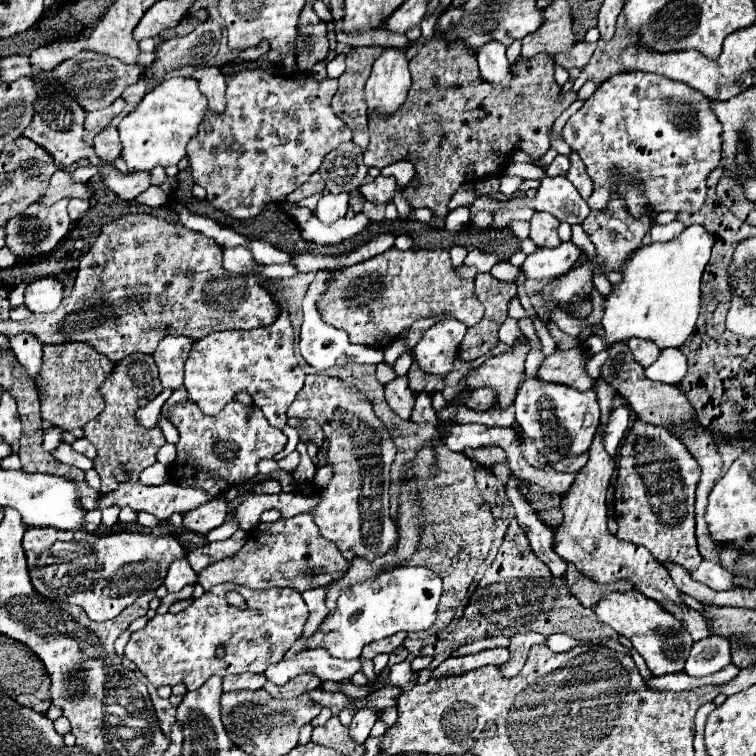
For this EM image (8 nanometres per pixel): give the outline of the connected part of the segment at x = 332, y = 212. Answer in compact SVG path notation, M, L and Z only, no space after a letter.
M324 194L314 210L314 216L324 222L324 224L332 224L340 218L344 218L348 212L348 194Z

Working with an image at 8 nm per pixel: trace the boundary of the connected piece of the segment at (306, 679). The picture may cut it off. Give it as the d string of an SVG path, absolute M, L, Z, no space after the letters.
M302 674L302 676L296 676L294 680L290 680L288 684L284 686L276 686L272 682L266 682L264 684L264 690L272 696L272 698L294 698L302 692L308 692L308 690L314 690L316 686L320 684L320 678L314 676L314 674Z

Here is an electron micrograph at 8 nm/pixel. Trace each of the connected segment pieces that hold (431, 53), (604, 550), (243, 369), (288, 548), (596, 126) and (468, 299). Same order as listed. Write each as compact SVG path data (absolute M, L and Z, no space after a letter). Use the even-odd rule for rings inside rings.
M434 36L410 60L412 88L404 106L392 116L372 114L369 117L370 140L368 150L364 152L364 164L382 170L384 166L398 160L412 162L420 184L416 190L406 186L406 200L414 208L430 208L434 212L434 218L444 218L448 214L448 200L464 182L476 182L492 174L500 174L514 150L524 150L532 158L540 158L550 148L548 132L554 120L576 100L576 92L568 92L562 98L558 96L560 86L554 80L552 56L542 54L530 60L520 58L512 68L518 74L516 82L508 88L492 88L482 82L478 62L462 42L446 42L444 38Z
M602 378L596 382L594 390L596 390L596 396L598 396L598 402L602 408L602 418L600 418L600 426L594 436L594 442L588 450L590 458L588 458L586 466L582 466L576 472L576 478L570 484L570 492L566 492L566 496L562 496L564 522L554 534L554 550L558 552L558 556L562 560L572 562L582 574L590 576L596 582L610 584L610 582L618 582L618 580L626 578L644 596L648 596L660 604L664 604L664 602L682 604L684 602L682 592L670 580L666 566L662 562L654 560L654 556L650 556L650 552L646 552L646 548L616 540L616 536L612 536L606 528L606 520L608 520L606 518L606 492L608 492L610 478L616 468L616 460L604 450L604 428L608 424L608 418L610 418L610 412L614 406L614 398L618 392L614 392L614 388L610 388L610 384L606 384Z
M246 246L224 248L224 268L236 274L258 278L262 282L262 288L266 288L266 292L274 296L280 312L276 322L266 328L212 332L206 338L198 340L186 362L184 388L188 390L188 398L198 404L198 408L208 416L218 414L236 396L236 392L244 390L254 398L254 404L264 412L268 422L282 430L284 426L288 426L286 410L294 402L298 390L304 386L306 376L294 356L294 330L290 324L290 314L280 300L282 288L278 284L270 284L268 278L256 272L258 268L262 268L262 264L254 260L252 252Z
M298 514L294 518L280 518L276 522L266 522L266 524L258 524L250 534L248 534L248 540L244 544L244 548L230 556L230 558L224 558L220 562L214 562L210 564L208 568L204 568L200 574L198 574L198 584L202 584L204 590L210 590L214 588L216 584L224 584L224 582L234 582L234 584L242 584L242 586L248 586L248 588L254 588L254 590L266 590L266 588L282 588L282 586L288 586L288 588L294 588L298 592L304 592L304 590L310 590L310 588L318 588L318 586L326 586L328 582L334 580L334 576L346 572L348 568L348 560L342 558L338 546L330 540L326 540L320 532L318 532L318 526L314 524L312 516L310 514Z
M622 72L606 82L602 82L596 92L584 102L584 106L570 116L562 130L562 138L568 142L570 148L574 148L584 166L588 176L594 182L594 192L586 200L592 210L604 210L606 202L610 198L610 192L618 186L618 192L624 196L628 210L632 216L638 216L642 210L650 212L698 212L700 206L706 200L706 176L720 166L720 138L722 126L714 112L708 108L708 98L674 80L666 80L660 74L646 74L646 72ZM616 166L624 178L612 180L610 170ZM638 178L644 184L644 192L636 190L632 186L632 180Z
M390 248L380 256L374 256L370 260L340 270L330 282L330 288L318 300L318 310L322 320L326 320L326 324L348 332L352 344L364 344L380 350L386 350L400 336L400 332L410 328L418 318L436 316L444 312L464 322L466 326L474 326L484 316L482 302L474 296L474 280L464 280L454 274L448 250L424 250L424 248L406 252Z

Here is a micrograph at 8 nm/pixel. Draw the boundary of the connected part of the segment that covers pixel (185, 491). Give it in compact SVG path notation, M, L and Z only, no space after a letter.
M168 481L159 486L146 486L137 482L136 484L121 484L110 494L102 494L100 508L112 505L116 505L120 509L130 507L134 511L148 512L158 520L168 520L174 512L186 514L186 512L190 512L190 510L194 510L194 508L198 508L198 506L202 506L214 498L224 498L224 496L210 496L208 492L202 492L200 488L186 488L186 486L180 486L173 481Z

